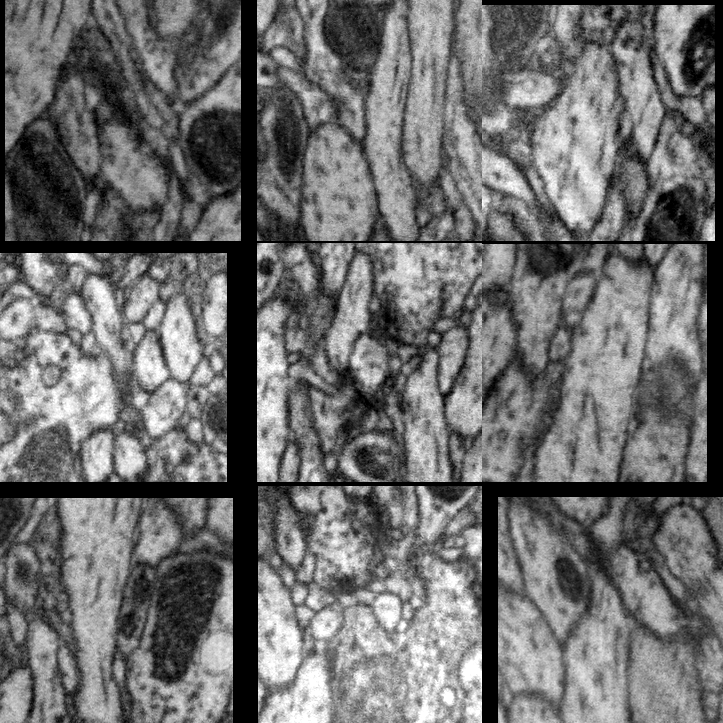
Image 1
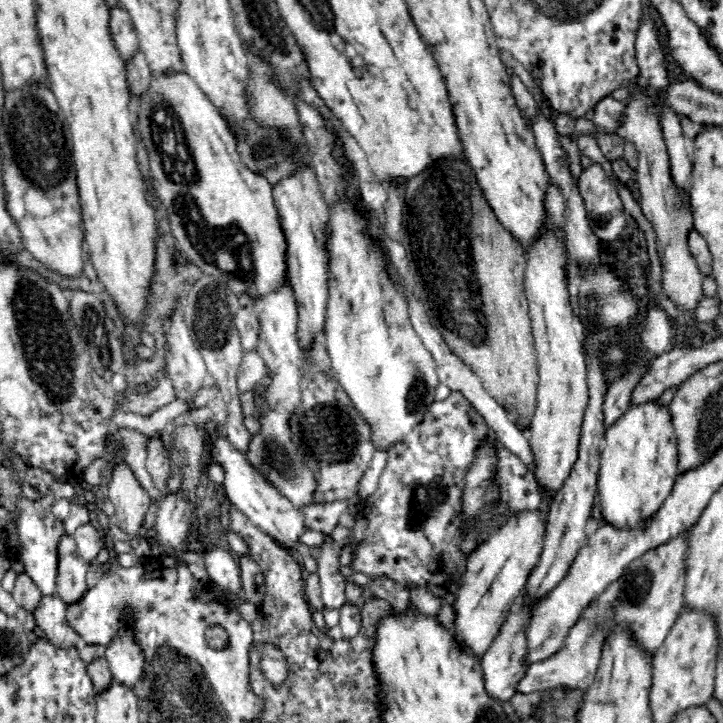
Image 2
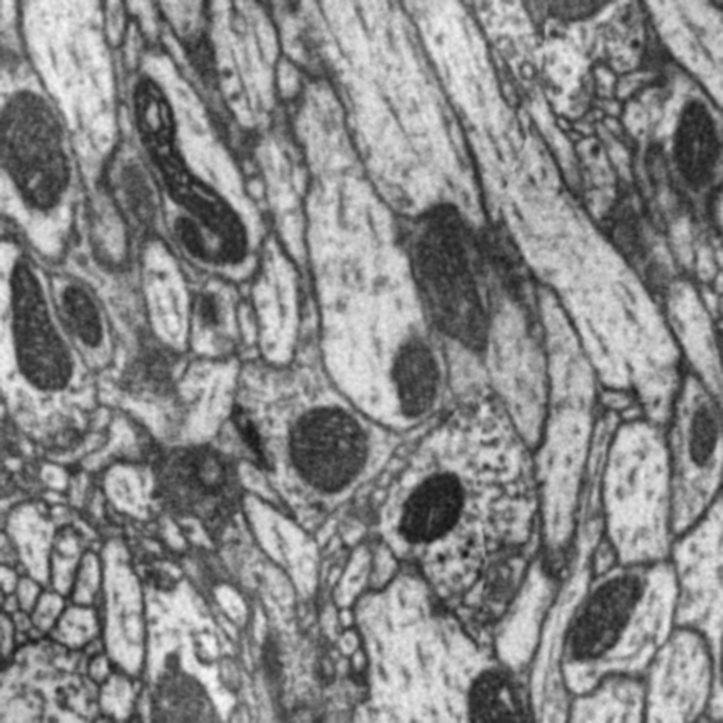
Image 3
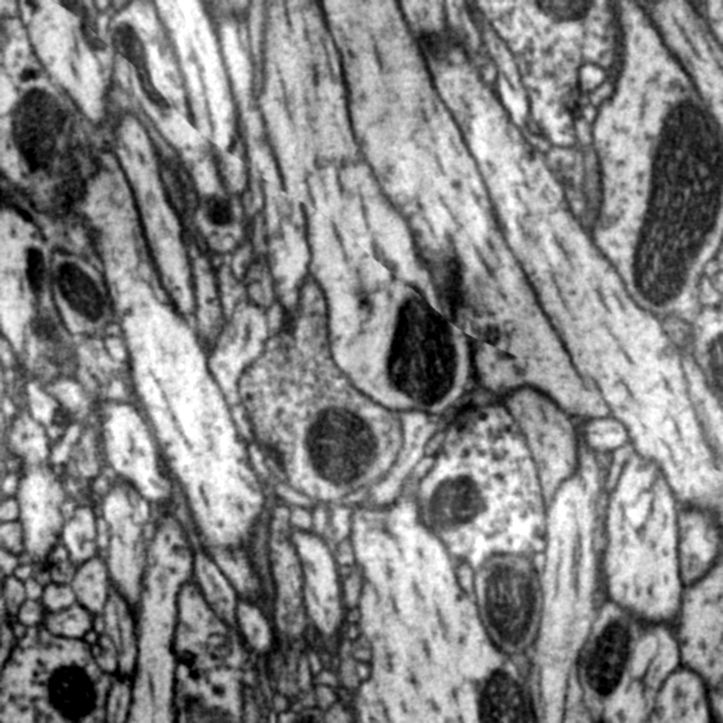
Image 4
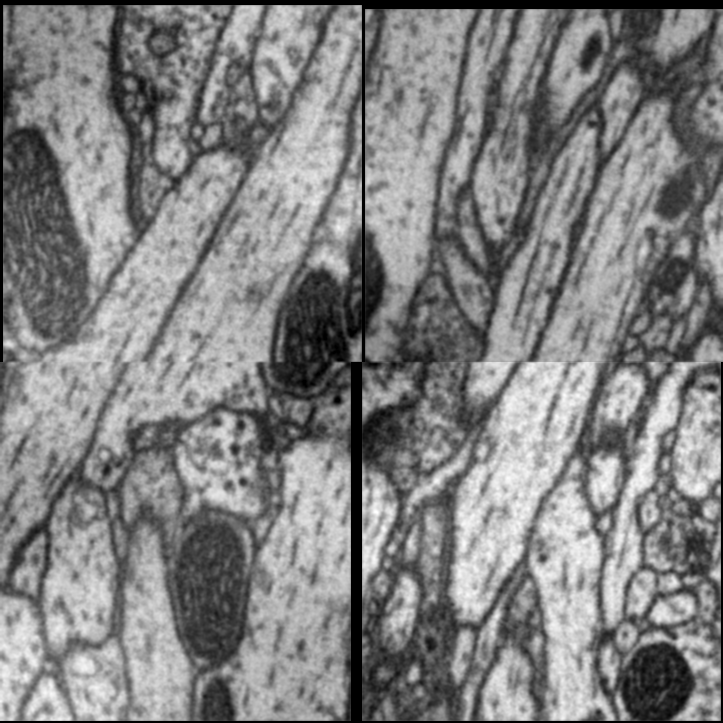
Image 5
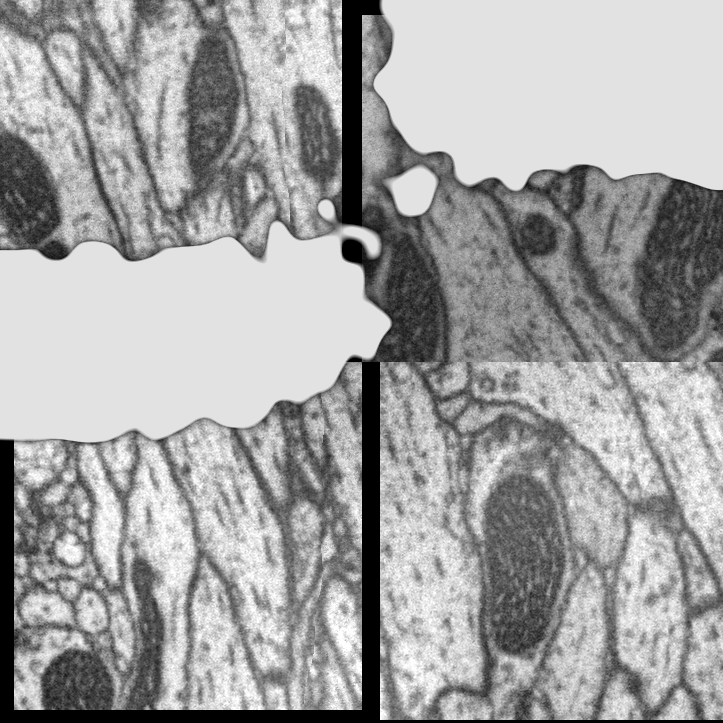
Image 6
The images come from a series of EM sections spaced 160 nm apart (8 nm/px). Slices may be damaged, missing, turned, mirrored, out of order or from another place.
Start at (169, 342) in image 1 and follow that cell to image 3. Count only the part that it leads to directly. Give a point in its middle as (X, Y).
(29, 526)

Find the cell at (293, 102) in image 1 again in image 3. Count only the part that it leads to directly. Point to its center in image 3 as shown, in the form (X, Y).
(630, 612)

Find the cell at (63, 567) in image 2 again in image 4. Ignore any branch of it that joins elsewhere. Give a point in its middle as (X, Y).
(80, 536)

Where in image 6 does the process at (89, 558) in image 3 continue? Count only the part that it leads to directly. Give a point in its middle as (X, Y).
(91, 613)

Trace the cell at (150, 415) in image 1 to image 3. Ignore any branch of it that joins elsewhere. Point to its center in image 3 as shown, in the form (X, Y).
(50, 607)

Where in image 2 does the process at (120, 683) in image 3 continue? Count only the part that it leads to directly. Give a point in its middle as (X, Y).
(117, 715)

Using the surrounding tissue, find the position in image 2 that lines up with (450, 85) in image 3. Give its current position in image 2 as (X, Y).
(451, 73)

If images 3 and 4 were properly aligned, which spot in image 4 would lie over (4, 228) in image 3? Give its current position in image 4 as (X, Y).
(15, 222)

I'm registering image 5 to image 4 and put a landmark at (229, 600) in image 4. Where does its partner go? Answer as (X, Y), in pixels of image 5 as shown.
(500, 591)

